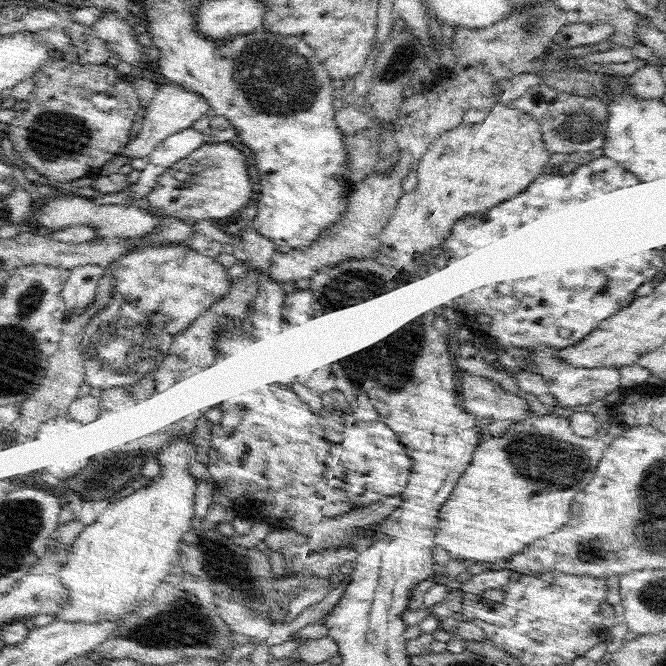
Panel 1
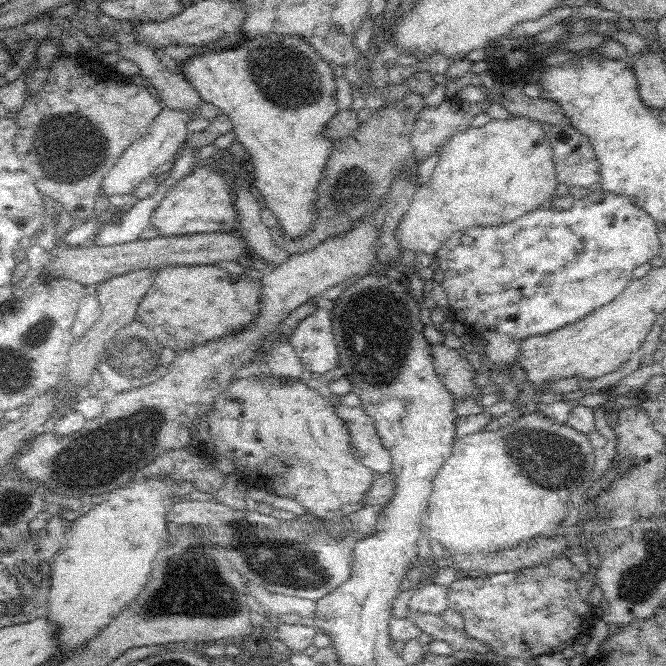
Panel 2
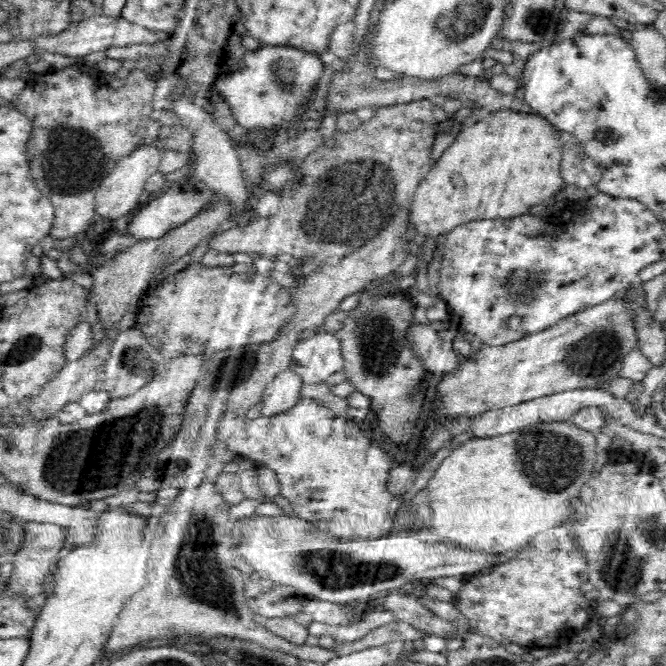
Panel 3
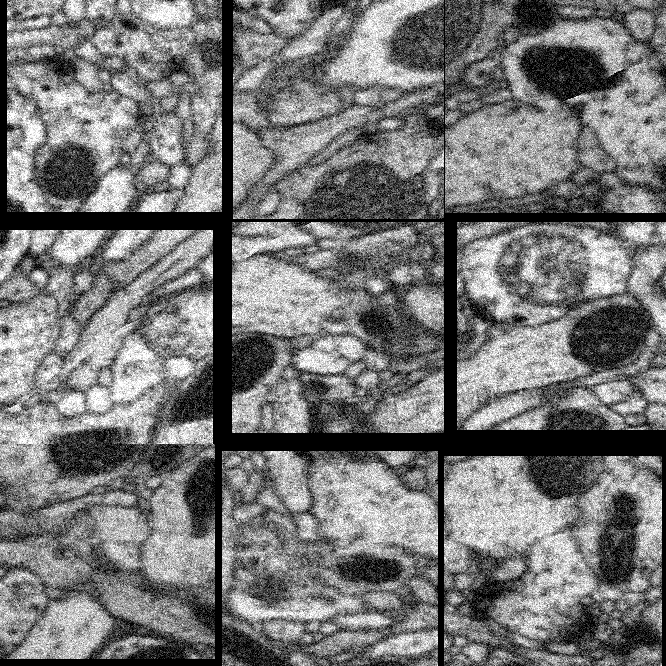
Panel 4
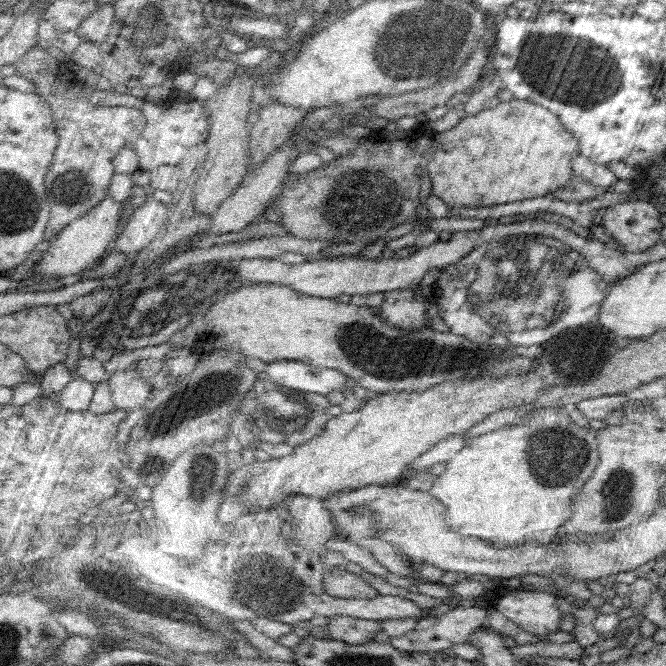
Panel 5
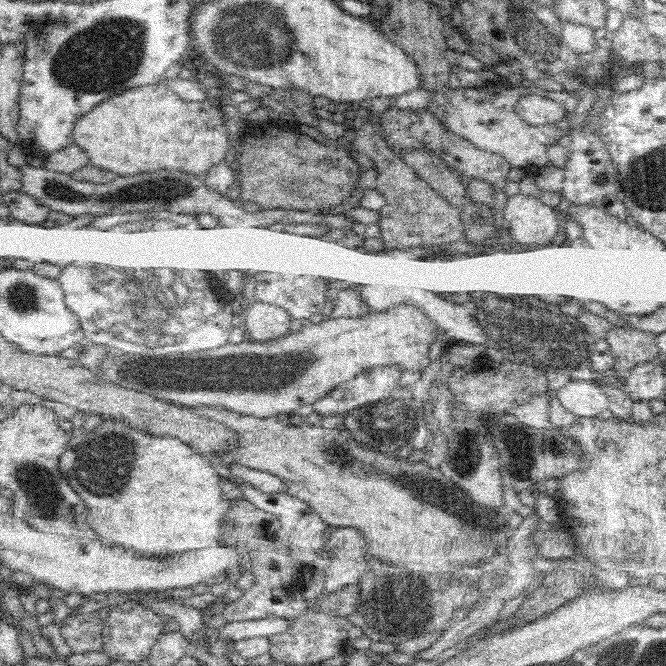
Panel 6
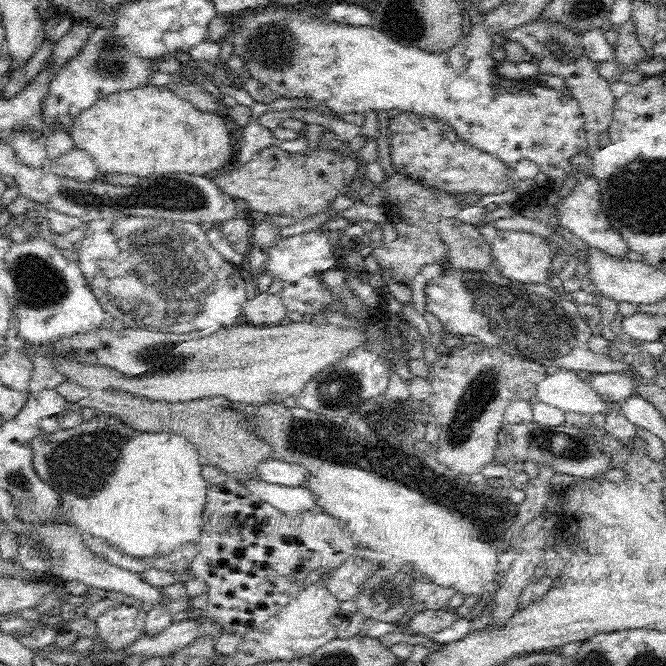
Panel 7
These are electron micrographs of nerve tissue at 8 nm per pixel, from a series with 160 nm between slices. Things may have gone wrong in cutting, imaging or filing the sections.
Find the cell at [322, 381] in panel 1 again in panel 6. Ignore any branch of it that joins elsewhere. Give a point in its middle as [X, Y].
[370, 388]

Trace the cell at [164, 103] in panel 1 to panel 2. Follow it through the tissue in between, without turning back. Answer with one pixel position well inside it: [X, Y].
[166, 135]

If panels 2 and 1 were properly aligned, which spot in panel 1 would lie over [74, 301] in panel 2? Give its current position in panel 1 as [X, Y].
[59, 286]

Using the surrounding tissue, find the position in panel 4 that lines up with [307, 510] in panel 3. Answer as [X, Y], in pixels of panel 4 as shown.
[310, 511]

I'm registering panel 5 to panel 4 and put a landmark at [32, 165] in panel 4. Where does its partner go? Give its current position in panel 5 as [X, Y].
[36, 170]

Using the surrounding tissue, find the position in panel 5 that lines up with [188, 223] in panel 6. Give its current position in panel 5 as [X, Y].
[477, 241]

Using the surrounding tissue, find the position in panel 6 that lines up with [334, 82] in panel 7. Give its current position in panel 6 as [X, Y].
[322, 72]

